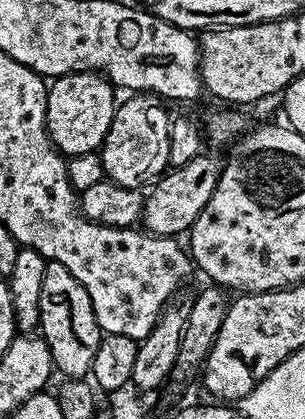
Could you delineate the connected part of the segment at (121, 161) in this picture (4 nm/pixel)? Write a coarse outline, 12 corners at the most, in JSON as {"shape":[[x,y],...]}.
{"shape":[[152,94],[116,105],[99,155],[119,188],[169,168],[168,116]]}

